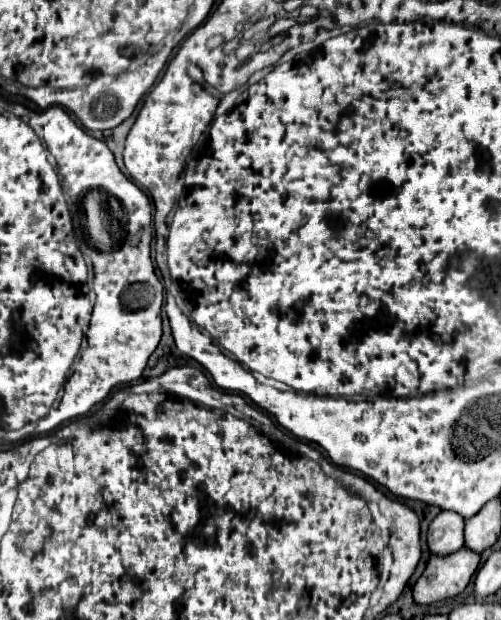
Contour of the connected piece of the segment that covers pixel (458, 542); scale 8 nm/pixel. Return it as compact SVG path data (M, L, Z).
M442 510L428 530L428 548L432 554L452 554L464 546L464 518L456 512Z

